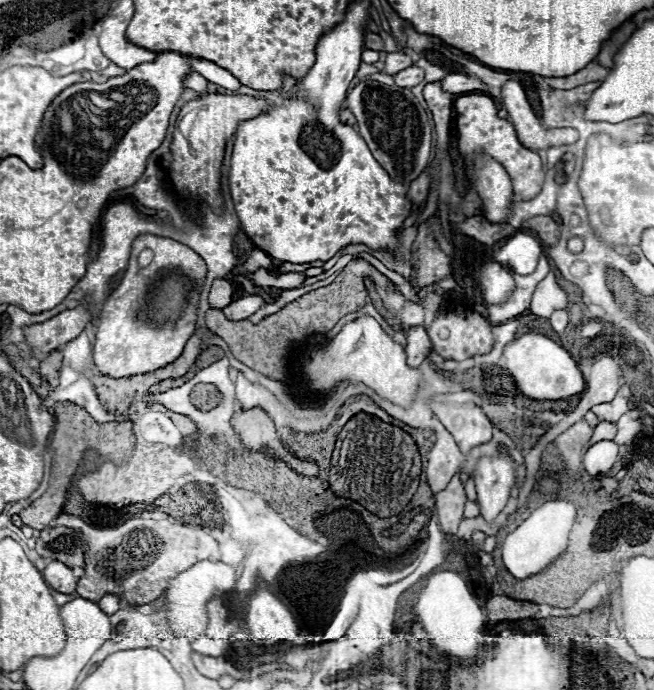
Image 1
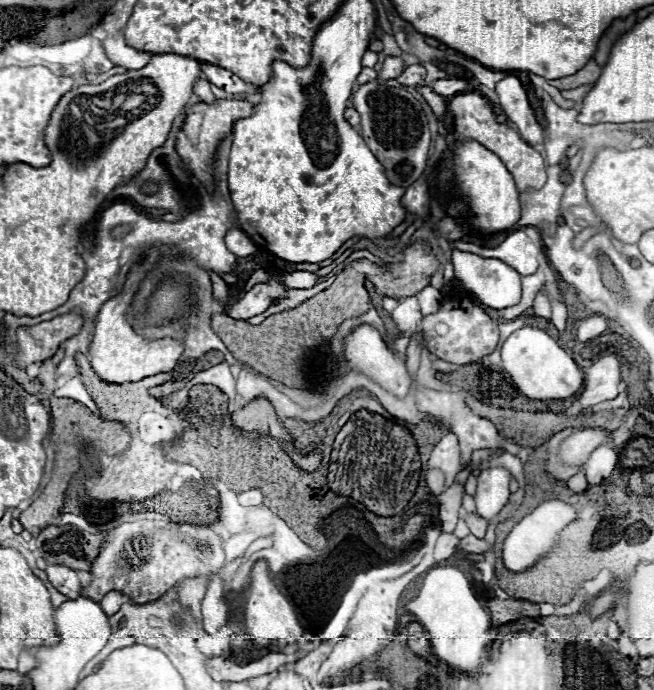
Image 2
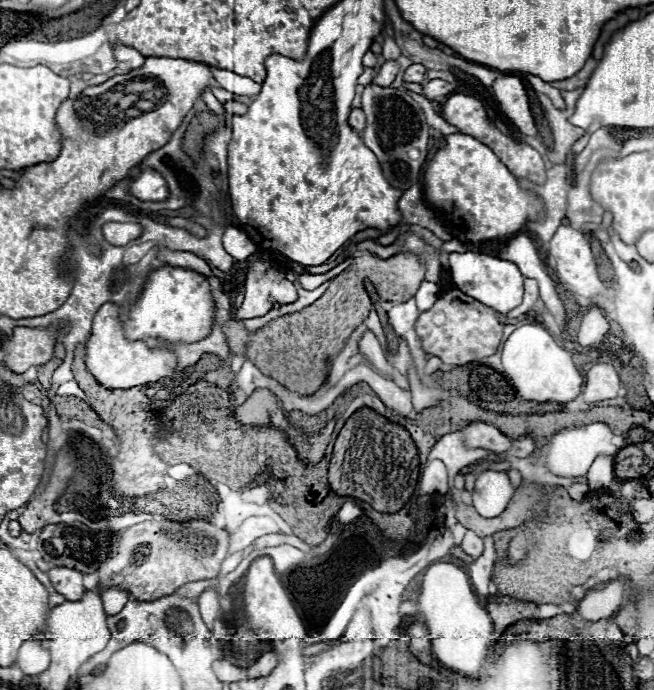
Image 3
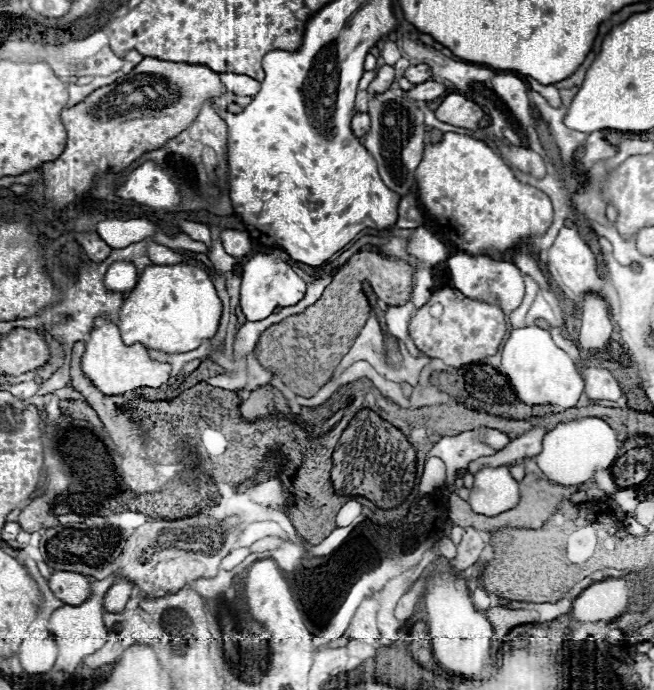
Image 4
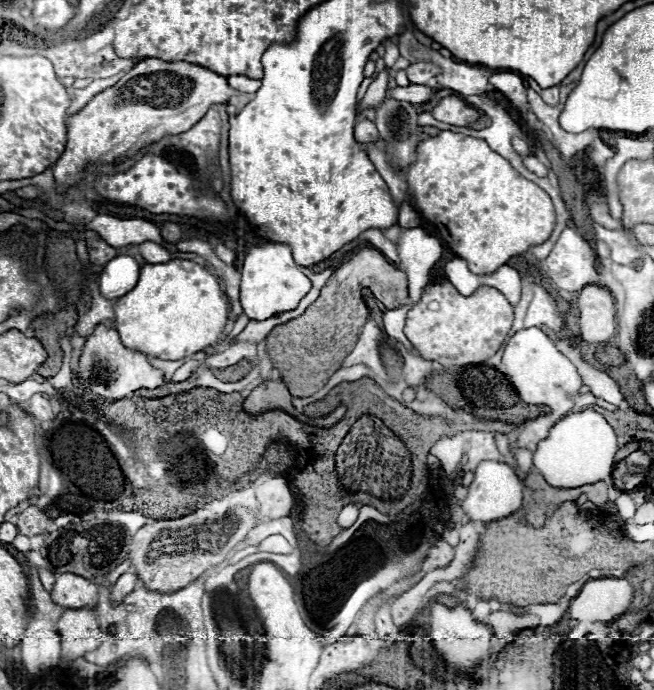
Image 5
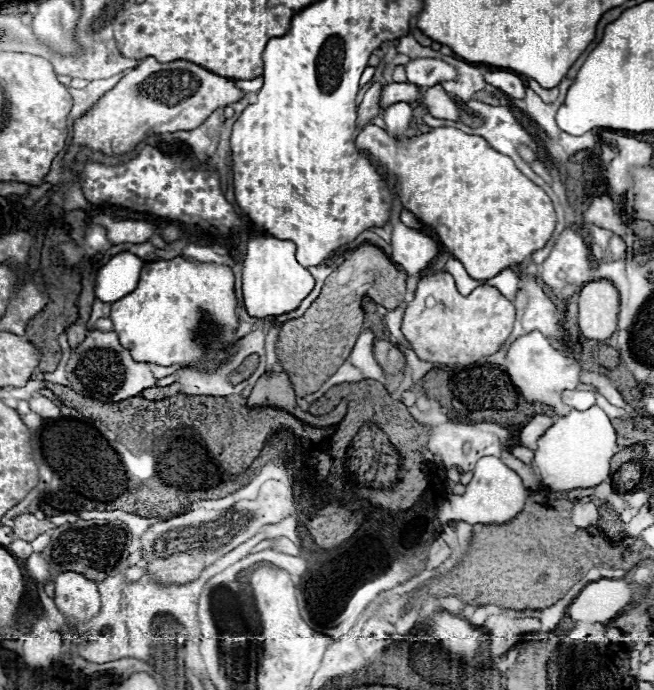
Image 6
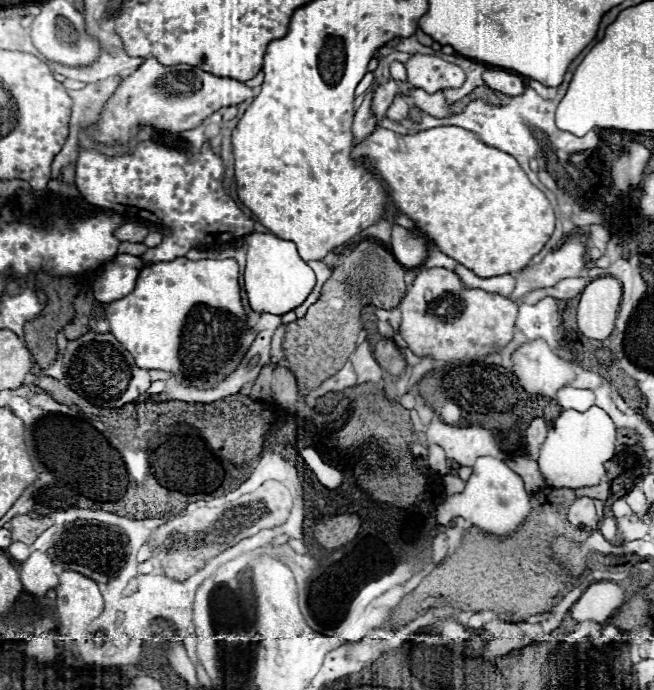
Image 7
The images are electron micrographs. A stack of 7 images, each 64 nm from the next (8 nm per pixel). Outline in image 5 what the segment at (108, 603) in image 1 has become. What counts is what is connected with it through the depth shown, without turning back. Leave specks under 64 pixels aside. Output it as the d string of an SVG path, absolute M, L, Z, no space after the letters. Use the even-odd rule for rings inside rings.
M128 570L128 572L124 572L118 580L116 580L116 584L114 584L114 592L112 592L112 600L114 602L120 602L128 592L132 592L134 590L134 586L136 586L136 582L138 582L138 574L134 572L134 570Z

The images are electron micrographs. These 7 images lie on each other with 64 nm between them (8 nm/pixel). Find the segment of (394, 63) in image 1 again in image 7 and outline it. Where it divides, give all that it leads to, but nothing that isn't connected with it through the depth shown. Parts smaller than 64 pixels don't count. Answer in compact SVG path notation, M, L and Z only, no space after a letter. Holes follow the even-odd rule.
M372 90L366 94L362 106L356 110L356 116L354 116L352 134L354 134L356 144L366 140L366 136L370 136L370 132L374 132L374 128L376 128L376 118L370 112L370 100L372 100Z

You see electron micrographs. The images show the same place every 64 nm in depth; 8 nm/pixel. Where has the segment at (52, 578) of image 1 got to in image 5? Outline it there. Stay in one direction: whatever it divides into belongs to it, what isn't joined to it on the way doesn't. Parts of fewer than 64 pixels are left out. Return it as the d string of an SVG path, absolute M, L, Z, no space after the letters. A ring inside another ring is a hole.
M66 572L56 578L52 600L62 608L96 608L98 588L92 580Z

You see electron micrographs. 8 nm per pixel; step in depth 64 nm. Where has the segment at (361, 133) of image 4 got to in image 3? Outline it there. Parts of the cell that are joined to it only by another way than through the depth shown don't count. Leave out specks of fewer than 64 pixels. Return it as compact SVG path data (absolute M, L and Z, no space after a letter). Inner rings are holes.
M354 108L354 110L350 112L350 126L352 126L356 132L362 132L362 130L366 128L366 116L364 116L362 110Z

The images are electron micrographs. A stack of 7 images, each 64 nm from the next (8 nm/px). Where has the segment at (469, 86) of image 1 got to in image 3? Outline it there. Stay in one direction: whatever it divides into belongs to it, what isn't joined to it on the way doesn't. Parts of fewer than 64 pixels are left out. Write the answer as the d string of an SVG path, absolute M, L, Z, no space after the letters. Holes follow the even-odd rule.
M430 80L428 84L424 82L422 84L422 96L426 96L428 100L436 100L436 98L442 98L442 96L448 96L450 92L454 92L456 86L446 82L446 80Z

